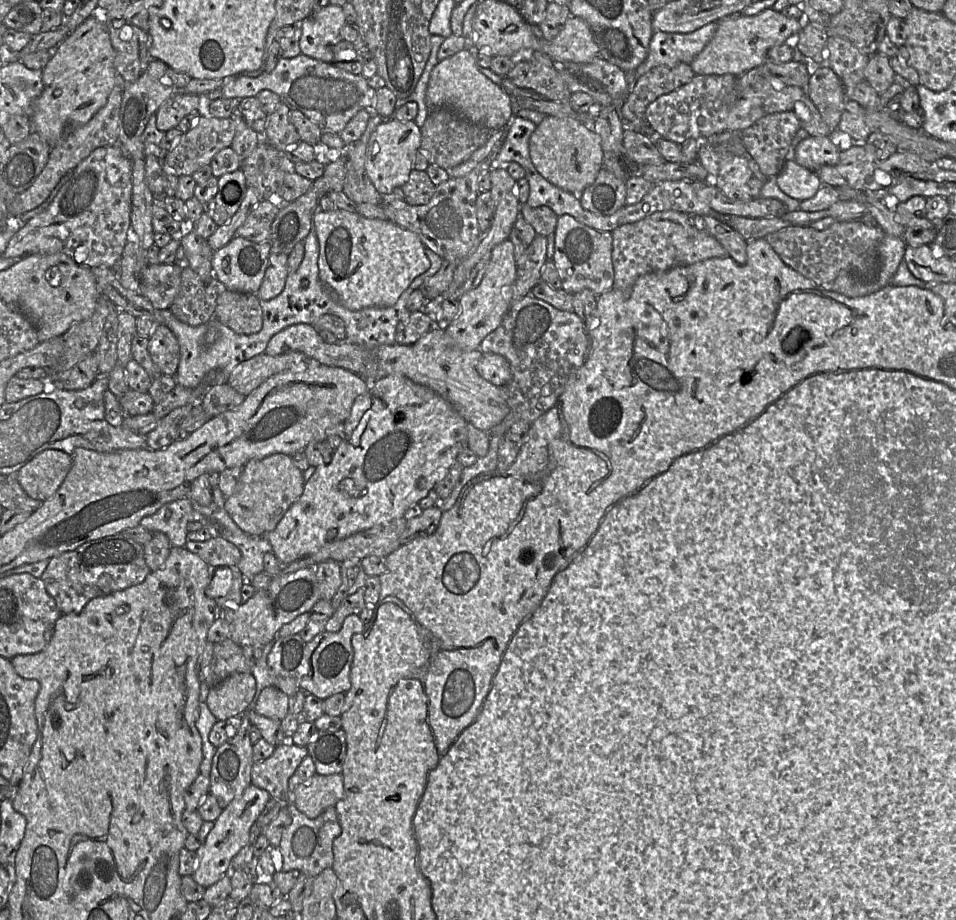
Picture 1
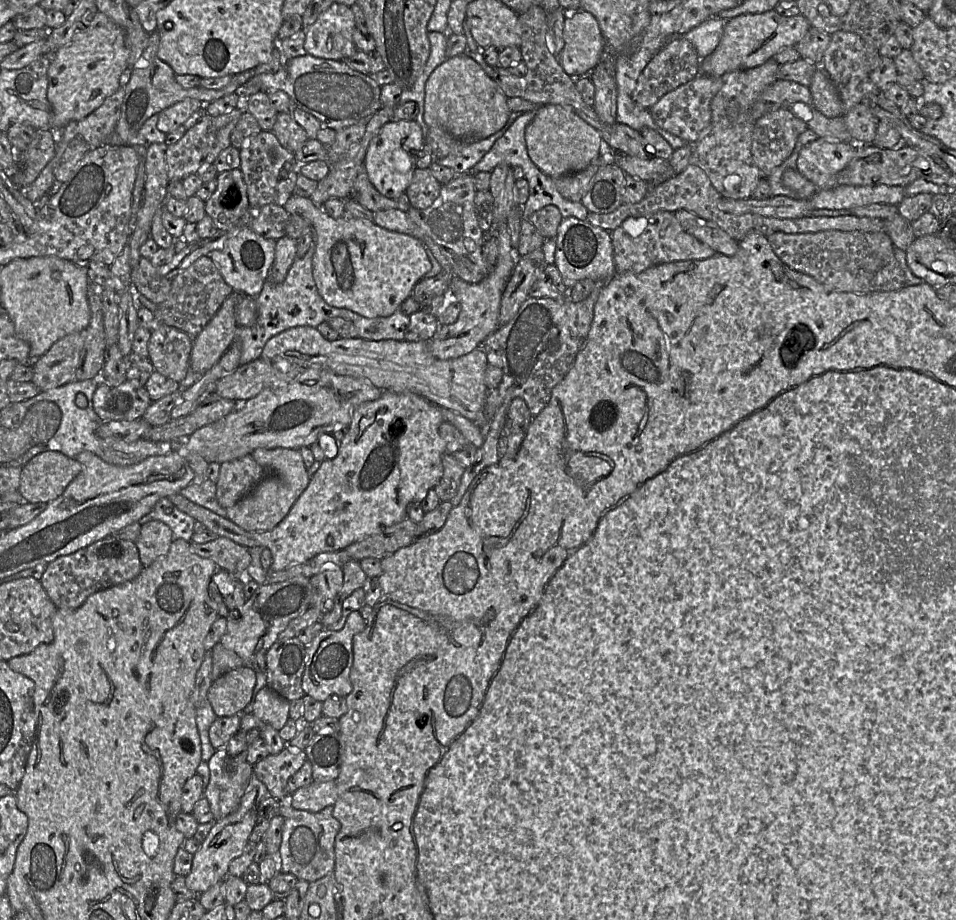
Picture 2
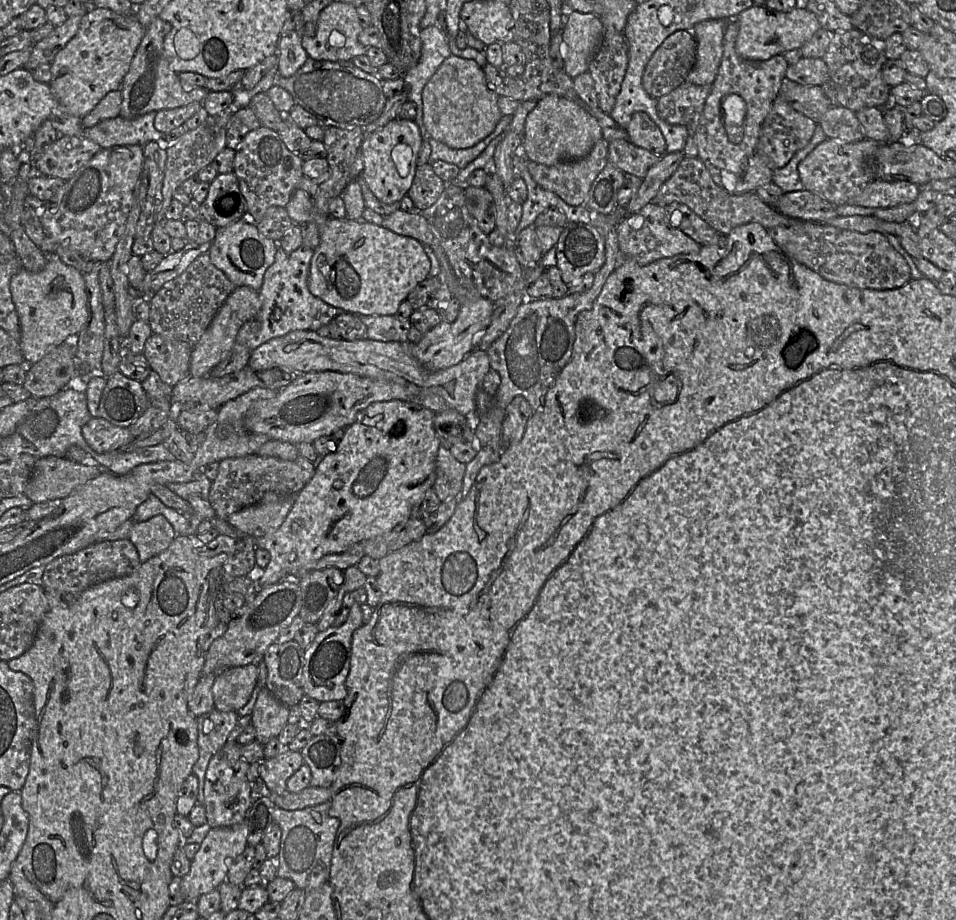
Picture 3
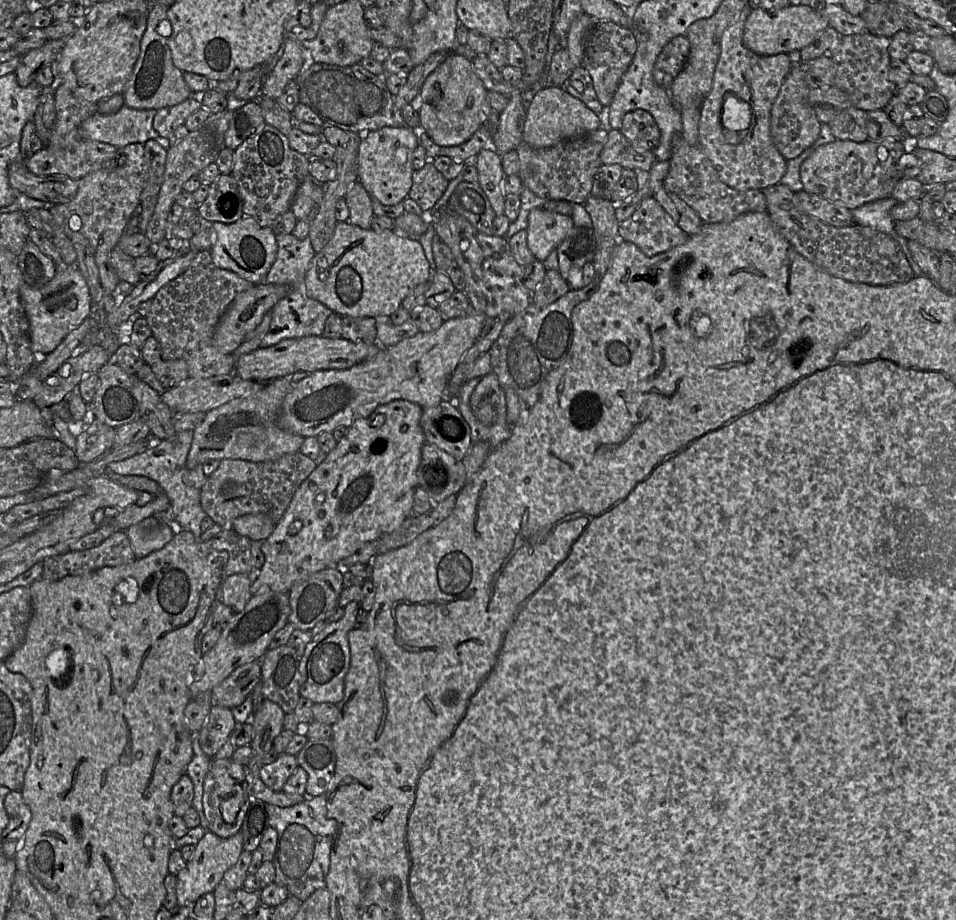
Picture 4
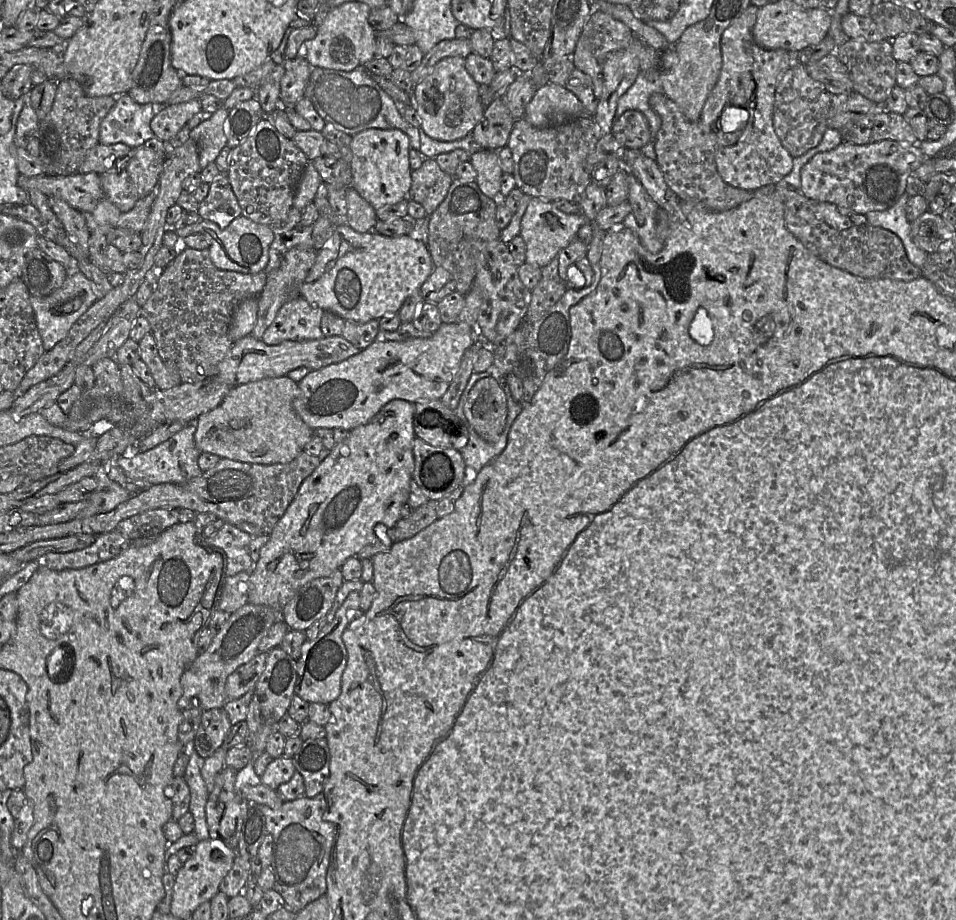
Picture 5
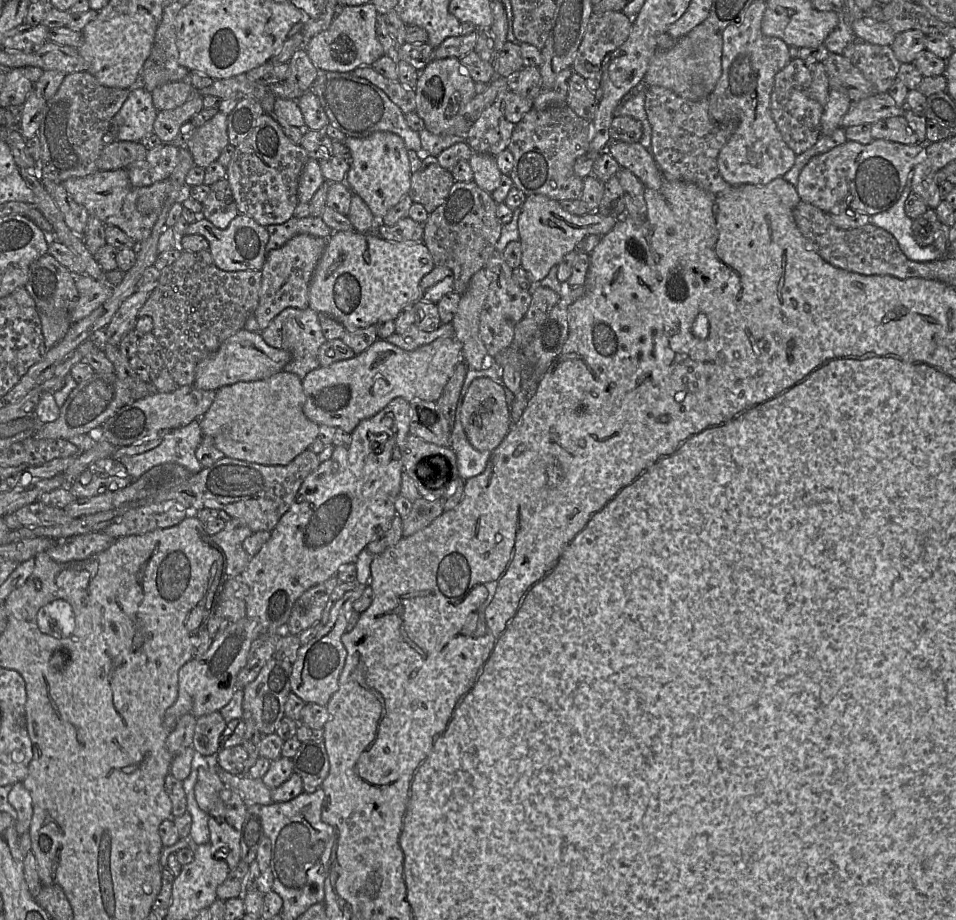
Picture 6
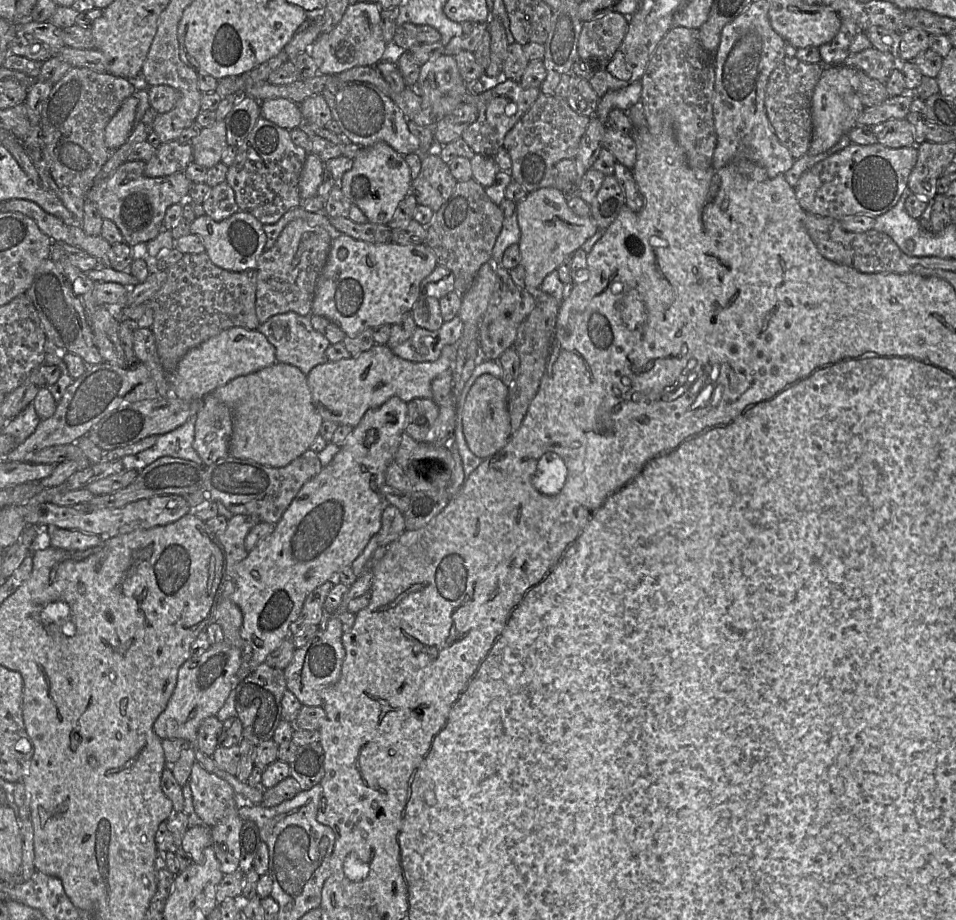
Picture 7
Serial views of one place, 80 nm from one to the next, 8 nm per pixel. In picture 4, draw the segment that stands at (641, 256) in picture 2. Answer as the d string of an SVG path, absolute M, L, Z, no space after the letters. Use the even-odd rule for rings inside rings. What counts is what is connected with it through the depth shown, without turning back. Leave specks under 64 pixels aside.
M653 197L642 200L635 212L619 224L619 235L623 241L635 244L646 256L653 257L684 244L689 235L681 230Z

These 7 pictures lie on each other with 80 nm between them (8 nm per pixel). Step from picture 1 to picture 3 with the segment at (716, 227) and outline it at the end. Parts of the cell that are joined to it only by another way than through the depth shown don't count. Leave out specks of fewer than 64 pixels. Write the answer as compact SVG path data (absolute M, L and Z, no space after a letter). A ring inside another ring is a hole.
M673 202L664 208L668 213L672 226L681 230L701 246L716 245L725 236L713 229L700 216L682 203Z

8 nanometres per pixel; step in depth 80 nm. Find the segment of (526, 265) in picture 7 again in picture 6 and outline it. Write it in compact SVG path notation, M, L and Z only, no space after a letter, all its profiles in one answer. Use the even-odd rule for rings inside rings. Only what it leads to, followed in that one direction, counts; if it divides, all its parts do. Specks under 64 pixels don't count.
M541 194L530 195L522 205L518 220L518 230L522 250L521 266L528 273L532 289L540 285L550 269L559 265L563 257L577 249L578 243L587 235L604 236L617 223L618 219L603 216L598 212L590 212L577 216L564 210L559 201Z

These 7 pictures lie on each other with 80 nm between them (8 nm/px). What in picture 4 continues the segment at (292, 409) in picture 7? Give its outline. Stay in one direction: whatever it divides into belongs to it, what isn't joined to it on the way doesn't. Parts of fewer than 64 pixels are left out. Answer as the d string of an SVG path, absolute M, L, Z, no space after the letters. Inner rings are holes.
M284 377L268 384L255 383L246 394L206 412L204 420L194 430L186 467L193 469L214 459L262 462L298 452L305 437L289 433L277 425L283 400L293 386L291 380Z

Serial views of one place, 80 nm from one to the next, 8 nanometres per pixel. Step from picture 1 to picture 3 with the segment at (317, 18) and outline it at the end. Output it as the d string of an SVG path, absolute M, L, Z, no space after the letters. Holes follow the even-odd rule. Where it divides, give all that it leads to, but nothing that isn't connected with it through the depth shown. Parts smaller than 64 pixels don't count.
M333 1L320 13L315 35L302 38L302 46L308 57L315 60L351 61L367 53L367 48L358 40L362 29L357 10L352 4Z

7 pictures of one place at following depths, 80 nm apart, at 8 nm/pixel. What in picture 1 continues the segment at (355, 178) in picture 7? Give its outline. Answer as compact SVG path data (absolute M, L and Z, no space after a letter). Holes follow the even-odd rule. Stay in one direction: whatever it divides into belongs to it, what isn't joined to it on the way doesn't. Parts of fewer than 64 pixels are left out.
M384 119L373 131L366 149L365 170L375 189L382 196L401 188L414 169L416 154L421 150L421 130L415 121Z

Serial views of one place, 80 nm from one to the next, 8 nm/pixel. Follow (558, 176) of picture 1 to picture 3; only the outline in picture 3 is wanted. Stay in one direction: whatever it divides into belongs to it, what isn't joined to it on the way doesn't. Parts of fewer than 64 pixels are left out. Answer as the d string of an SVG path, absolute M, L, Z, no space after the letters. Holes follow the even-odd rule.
M550 94L538 100L528 114L523 134L523 148L529 160L553 166L586 157L602 138L602 130L597 120L584 108L574 101Z

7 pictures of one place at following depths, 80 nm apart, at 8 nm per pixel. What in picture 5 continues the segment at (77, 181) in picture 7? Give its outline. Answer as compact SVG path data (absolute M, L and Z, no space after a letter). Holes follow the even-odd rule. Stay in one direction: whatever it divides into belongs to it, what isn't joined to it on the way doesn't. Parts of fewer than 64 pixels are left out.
M71 77L59 80L52 108L38 127L39 158L44 167L42 175L66 176L77 173L88 150L99 143L100 124L115 102L115 96L88 96L79 82ZM49 197L49 203L52 210L63 224L70 239L89 256L89 237L90 231L87 227L84 214L71 207L64 200L57 197Z

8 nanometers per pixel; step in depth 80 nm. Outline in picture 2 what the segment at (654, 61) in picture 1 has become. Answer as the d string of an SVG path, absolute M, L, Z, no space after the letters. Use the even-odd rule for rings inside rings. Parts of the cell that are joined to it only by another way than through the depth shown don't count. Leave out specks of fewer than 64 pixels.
M711 17L685 34L669 35L665 39L663 46L676 38L684 38L692 43L700 59L705 58L718 46L725 21L718 17Z

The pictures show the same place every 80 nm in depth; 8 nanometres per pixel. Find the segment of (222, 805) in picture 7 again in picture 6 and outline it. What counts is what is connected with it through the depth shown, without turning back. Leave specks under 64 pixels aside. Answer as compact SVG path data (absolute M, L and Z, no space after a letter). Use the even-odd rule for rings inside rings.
M216 755L200 758L200 761L202 765L197 770L194 795L199 808L209 814L225 785L216 773L218 767Z

